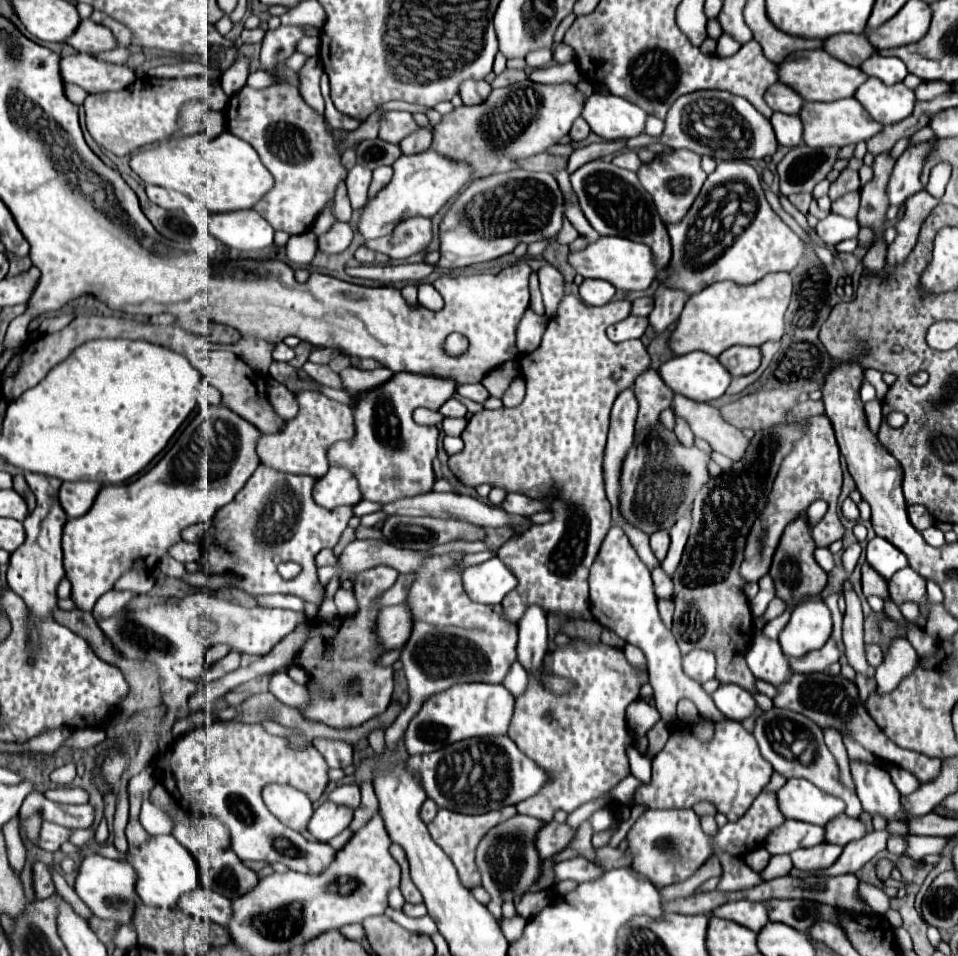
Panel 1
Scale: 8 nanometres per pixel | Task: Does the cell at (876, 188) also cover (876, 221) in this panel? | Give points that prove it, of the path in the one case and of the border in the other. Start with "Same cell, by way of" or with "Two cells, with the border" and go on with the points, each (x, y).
Same cell, by way of (880, 205)

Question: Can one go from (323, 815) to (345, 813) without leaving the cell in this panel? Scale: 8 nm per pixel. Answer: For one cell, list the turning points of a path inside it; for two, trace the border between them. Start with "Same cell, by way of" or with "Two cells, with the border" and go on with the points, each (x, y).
Same cell, by way of (326, 817)

